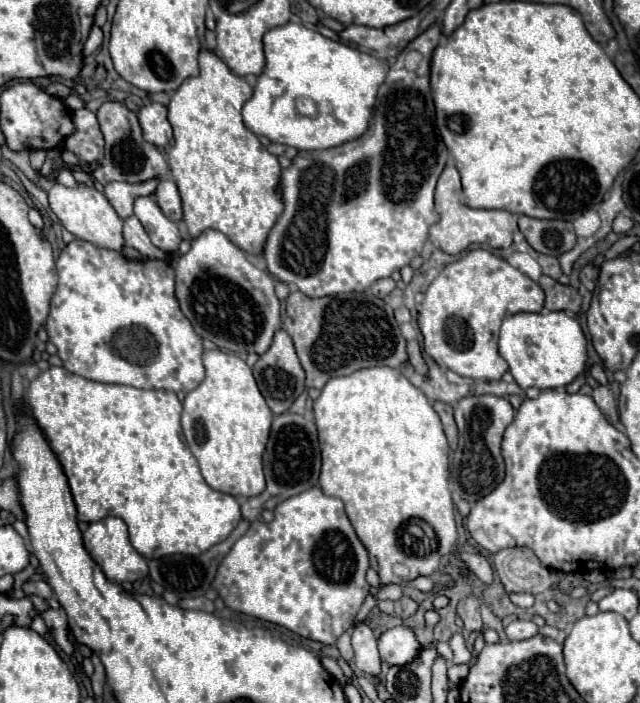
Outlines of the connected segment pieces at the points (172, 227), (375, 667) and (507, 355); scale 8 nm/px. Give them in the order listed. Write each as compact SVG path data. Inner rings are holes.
M143 196L135 200L135 216L141 220L145 232L149 234L151 242L161 248L163 252L171 254L179 248L181 234L175 222L171 222L155 204L151 196Z
M357 624L351 634L351 644L355 650L355 666L371 676L381 672L381 658L377 652L377 638L367 624Z
M521 312L503 320L499 354L509 364L509 372L521 388L535 386L539 390L553 390L571 384L585 370L587 340L579 322L565 312Z

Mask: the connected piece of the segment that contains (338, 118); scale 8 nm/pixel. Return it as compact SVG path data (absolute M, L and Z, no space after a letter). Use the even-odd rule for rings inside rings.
M295 22L269 30L263 36L263 42L267 64L263 74L257 78L253 96L243 106L243 122L251 132L297 150L327 150L351 142L367 130L377 90L387 76L387 64Z

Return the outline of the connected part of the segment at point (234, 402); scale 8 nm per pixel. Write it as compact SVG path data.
M219 348L215 350L207 350L203 354L203 364L205 364L205 380L191 390L185 400L183 400L183 416L181 416L181 424L183 424L183 434L187 440L187 446L191 448L193 456L197 458L197 464L201 468L201 474L205 478L205 482L217 490L217 492L225 492L231 496L259 496L265 488L265 476L263 476L263 452L269 440L269 430L271 430L271 420L273 414L267 408L267 402L263 400L257 382L251 374L251 368L235 354L227 354L221 352Z

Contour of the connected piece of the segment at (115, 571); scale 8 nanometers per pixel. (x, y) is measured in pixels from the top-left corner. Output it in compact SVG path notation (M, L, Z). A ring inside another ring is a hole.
M107 516L99 522L89 524L87 532L83 534L83 542L85 542L85 548L91 554L91 558L101 566L101 570L105 572L105 576L111 582L117 582L117 584L121 584L121 582L139 582L149 574L147 560L131 546L127 526L121 518Z

